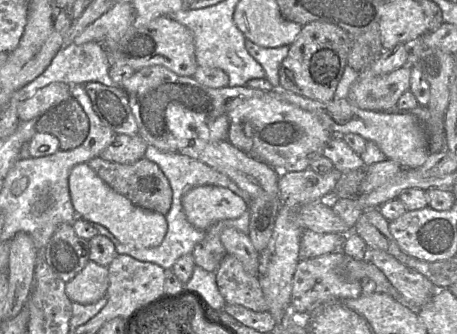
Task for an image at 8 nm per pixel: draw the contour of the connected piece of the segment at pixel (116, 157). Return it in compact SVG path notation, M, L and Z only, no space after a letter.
M118 134L98 157L120 164L132 164L144 157L147 146L140 134Z

